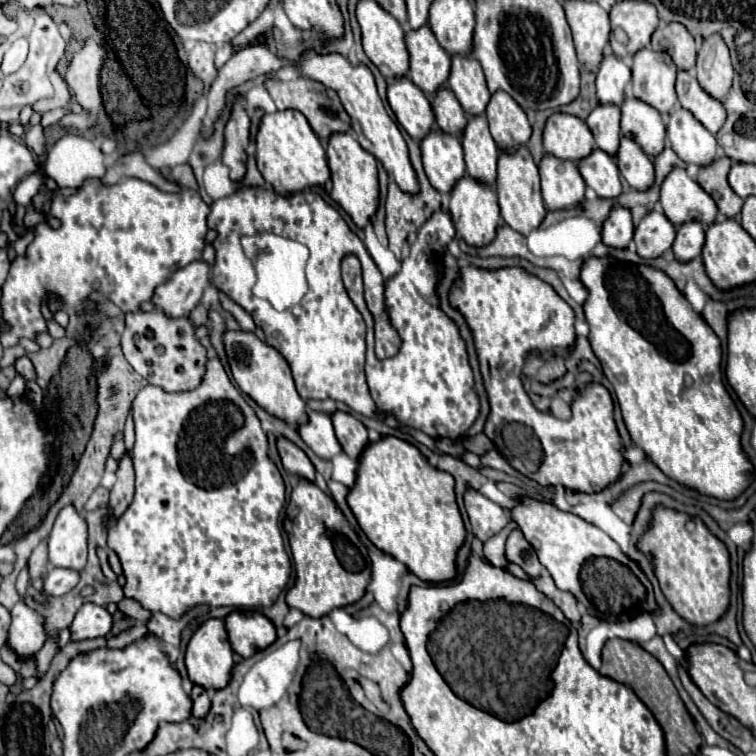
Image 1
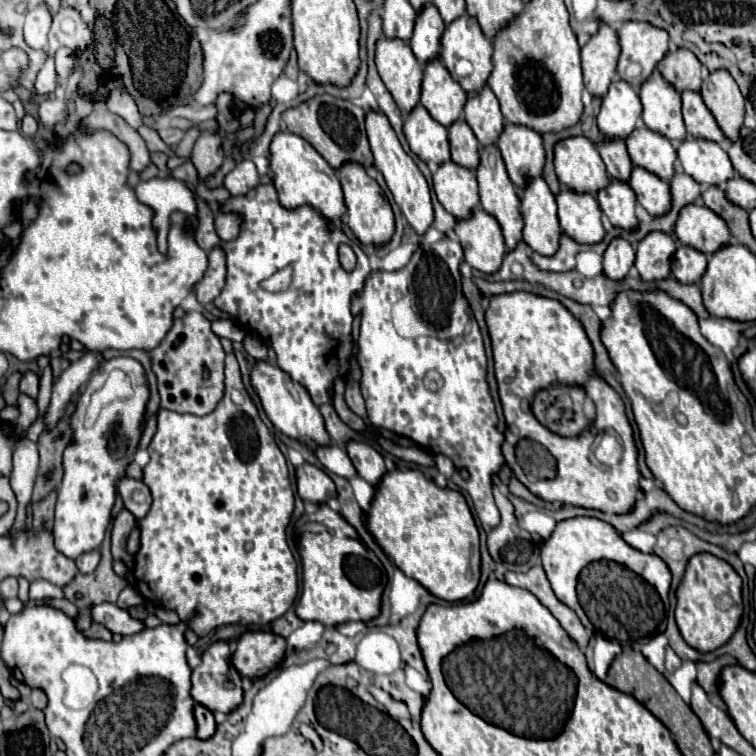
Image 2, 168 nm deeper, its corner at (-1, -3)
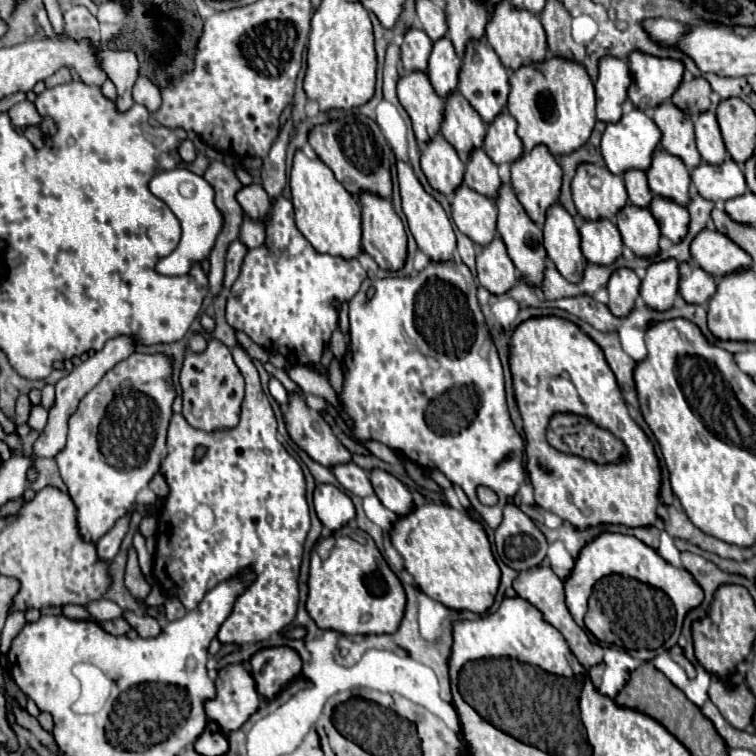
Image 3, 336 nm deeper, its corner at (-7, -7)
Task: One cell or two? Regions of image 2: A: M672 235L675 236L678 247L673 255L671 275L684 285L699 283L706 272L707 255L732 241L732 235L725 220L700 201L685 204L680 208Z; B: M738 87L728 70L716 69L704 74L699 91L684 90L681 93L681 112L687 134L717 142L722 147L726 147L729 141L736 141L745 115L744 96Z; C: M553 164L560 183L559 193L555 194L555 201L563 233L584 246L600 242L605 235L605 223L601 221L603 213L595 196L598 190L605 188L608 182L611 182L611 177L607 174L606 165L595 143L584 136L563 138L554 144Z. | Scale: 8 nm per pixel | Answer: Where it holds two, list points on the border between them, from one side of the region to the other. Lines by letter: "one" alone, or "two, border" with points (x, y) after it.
A: two, border (678, 244), (691, 245), (707, 254)
B: two, border (699, 91), (698, 93), (703, 100), (703, 104), (711, 113), (728, 141)
C: two, border (560, 184), (566, 185), (576, 192), (588, 192), (594, 196)

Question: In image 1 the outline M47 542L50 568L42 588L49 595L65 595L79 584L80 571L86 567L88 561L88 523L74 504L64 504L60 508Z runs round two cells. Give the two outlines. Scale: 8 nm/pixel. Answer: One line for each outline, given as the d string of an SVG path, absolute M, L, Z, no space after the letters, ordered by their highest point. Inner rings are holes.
M64 504L48 535L49 564L81 571L88 561L88 523L74 504Z
M50 566L48 571L42 588L49 595L65 595L79 584L80 572L74 568Z

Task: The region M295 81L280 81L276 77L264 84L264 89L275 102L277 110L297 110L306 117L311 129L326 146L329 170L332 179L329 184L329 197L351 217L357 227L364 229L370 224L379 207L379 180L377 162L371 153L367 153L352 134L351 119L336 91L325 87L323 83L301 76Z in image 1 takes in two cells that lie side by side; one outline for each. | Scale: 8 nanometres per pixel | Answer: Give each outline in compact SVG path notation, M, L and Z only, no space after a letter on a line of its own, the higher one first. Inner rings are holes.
M295 76L295 81L280 81L281 78L276 77L270 79L264 84L264 89L269 93L269 96L275 102L277 110L297 110L306 117L311 129L315 135L319 137L322 144L328 144L331 135L335 133L350 133L352 132L351 119L336 91L325 87L323 83L308 79L301 76Z
M350 133L331 135L326 146L329 170L332 179L329 184L329 197L351 217L357 227L364 229L370 224L379 207L379 180L377 162L371 153L367 153Z

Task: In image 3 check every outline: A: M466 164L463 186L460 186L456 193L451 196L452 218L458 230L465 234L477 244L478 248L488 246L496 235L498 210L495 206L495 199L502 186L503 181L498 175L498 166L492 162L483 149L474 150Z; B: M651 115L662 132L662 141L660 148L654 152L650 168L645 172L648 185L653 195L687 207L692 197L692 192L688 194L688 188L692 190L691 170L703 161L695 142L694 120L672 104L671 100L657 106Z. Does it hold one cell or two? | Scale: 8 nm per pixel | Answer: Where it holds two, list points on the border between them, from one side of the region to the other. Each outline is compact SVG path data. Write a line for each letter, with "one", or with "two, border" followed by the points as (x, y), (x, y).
A: two, border (463, 185), (467, 185), (494, 201)
B: two, border (660, 148), (674, 155), (690, 171)

